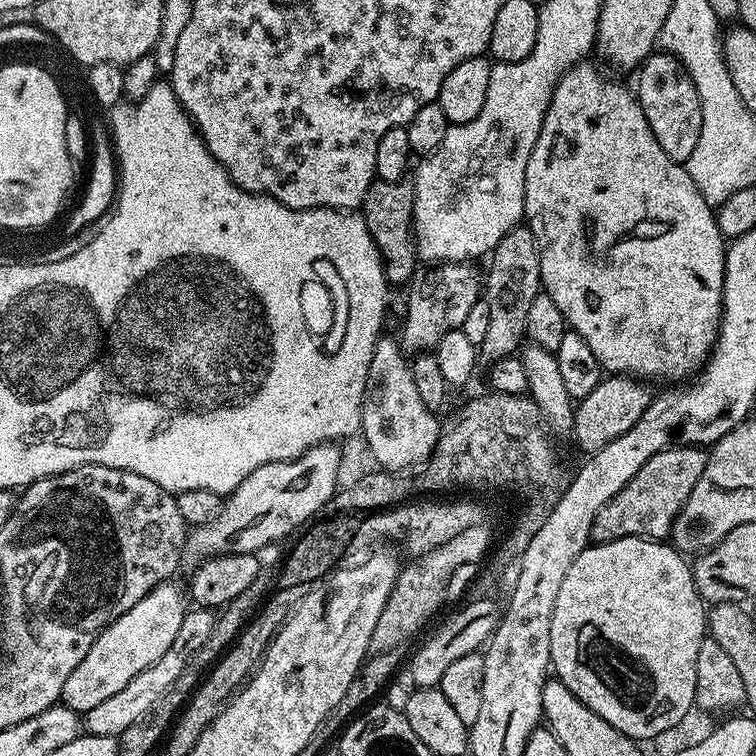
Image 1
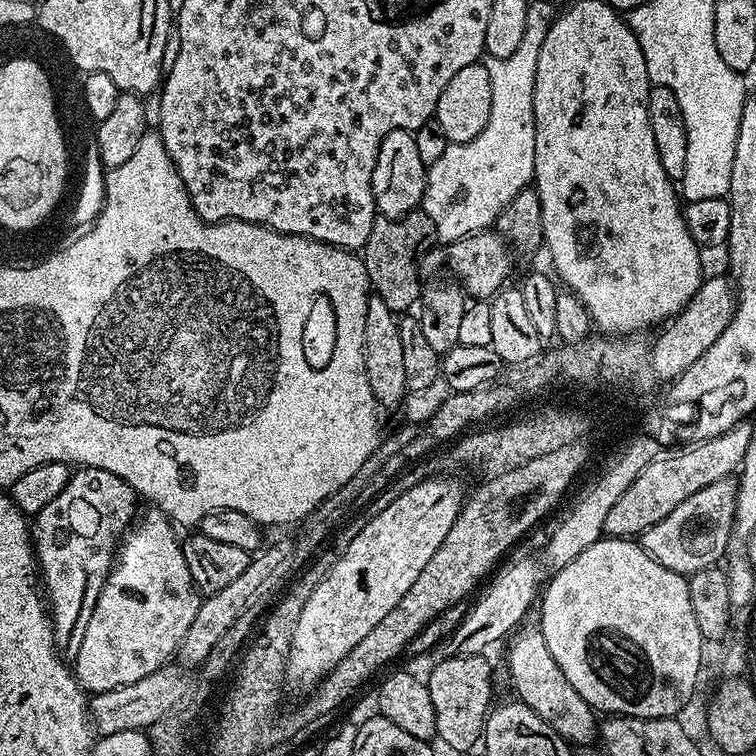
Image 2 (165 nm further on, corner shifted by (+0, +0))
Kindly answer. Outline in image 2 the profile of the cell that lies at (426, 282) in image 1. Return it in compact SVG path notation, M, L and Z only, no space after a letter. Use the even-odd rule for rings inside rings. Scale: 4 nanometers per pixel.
M495 230L475 232L461 240L449 240L434 247L422 258L421 273L440 272L445 268L448 272L456 272L455 279L460 288L472 300L491 301L492 297L505 287L508 275L512 272L513 249L507 240Z

